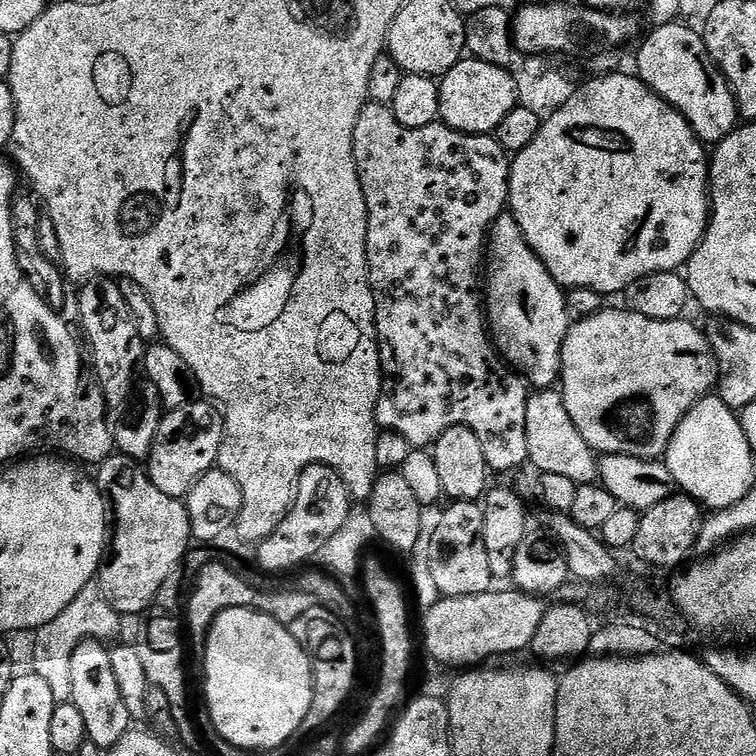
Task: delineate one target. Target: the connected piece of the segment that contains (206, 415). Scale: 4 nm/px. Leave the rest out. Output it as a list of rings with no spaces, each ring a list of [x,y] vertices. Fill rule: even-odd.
[[[189,402],[165,411],[165,416],[159,417],[160,425],[152,452],[146,459],[146,471],[162,494],[187,497],[198,478],[217,467],[224,441],[224,418],[219,407],[203,403]]]

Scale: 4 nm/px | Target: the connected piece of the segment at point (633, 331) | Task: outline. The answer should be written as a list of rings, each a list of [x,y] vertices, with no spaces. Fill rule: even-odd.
[[[605,307],[598,314],[590,318],[569,323],[568,333],[562,346],[562,362],[560,363],[560,378],[558,381],[559,391],[564,397],[564,405],[574,422],[578,426],[578,434],[590,445],[593,452],[609,456],[610,454],[626,454],[643,460],[660,460],[668,450],[668,443],[682,418],[699,401],[709,395],[714,388],[714,373],[717,371],[716,357],[712,355],[708,338],[699,327],[688,321],[688,318],[678,320],[651,320],[642,314],[629,310],[627,307]]]

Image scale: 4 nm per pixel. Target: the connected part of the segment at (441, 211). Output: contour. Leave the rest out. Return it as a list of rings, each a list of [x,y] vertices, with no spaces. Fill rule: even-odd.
[[[371,102],[365,104],[364,109],[358,114],[358,122],[354,126],[354,142],[352,143],[352,156],[356,160],[356,169],[358,170],[358,178],[362,182],[362,194],[366,198],[366,210],[368,211],[368,229],[366,230],[366,254],[368,255],[368,281],[370,282],[370,290],[374,294],[374,302],[376,303],[376,341],[380,347],[380,370],[384,377],[382,380],[382,392],[379,404],[376,405],[376,422],[383,431],[396,432],[411,444],[413,449],[424,450],[436,443],[436,439],[446,430],[451,428],[469,428],[474,430],[474,434],[478,434],[478,442],[482,442],[482,454],[486,454],[486,462],[489,469],[493,473],[508,472],[511,468],[520,468],[523,464],[529,463],[528,447],[526,446],[526,406],[528,405],[528,397],[530,388],[527,383],[505,361],[499,352],[496,351],[489,329],[486,327],[486,308],[482,303],[482,261],[486,256],[486,241],[488,238],[488,229],[492,227],[492,223],[505,215],[508,208],[508,173],[510,171],[510,156],[505,152],[501,144],[492,134],[473,134],[470,132],[459,132],[453,128],[449,128],[443,122],[437,122],[430,126],[422,126],[421,128],[407,128],[402,126],[394,118],[391,107],[386,104],[373,104]]]

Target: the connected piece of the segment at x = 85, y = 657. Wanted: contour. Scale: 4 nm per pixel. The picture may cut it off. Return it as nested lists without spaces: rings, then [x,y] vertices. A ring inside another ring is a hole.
[[[83,640],[74,654],[71,655],[71,689],[70,703],[78,706],[82,719],[86,721],[86,734],[102,750],[113,746],[133,727],[133,713],[129,712],[122,698],[122,690],[118,686],[118,678],[114,678],[114,668],[110,666],[110,648],[99,640]]]

